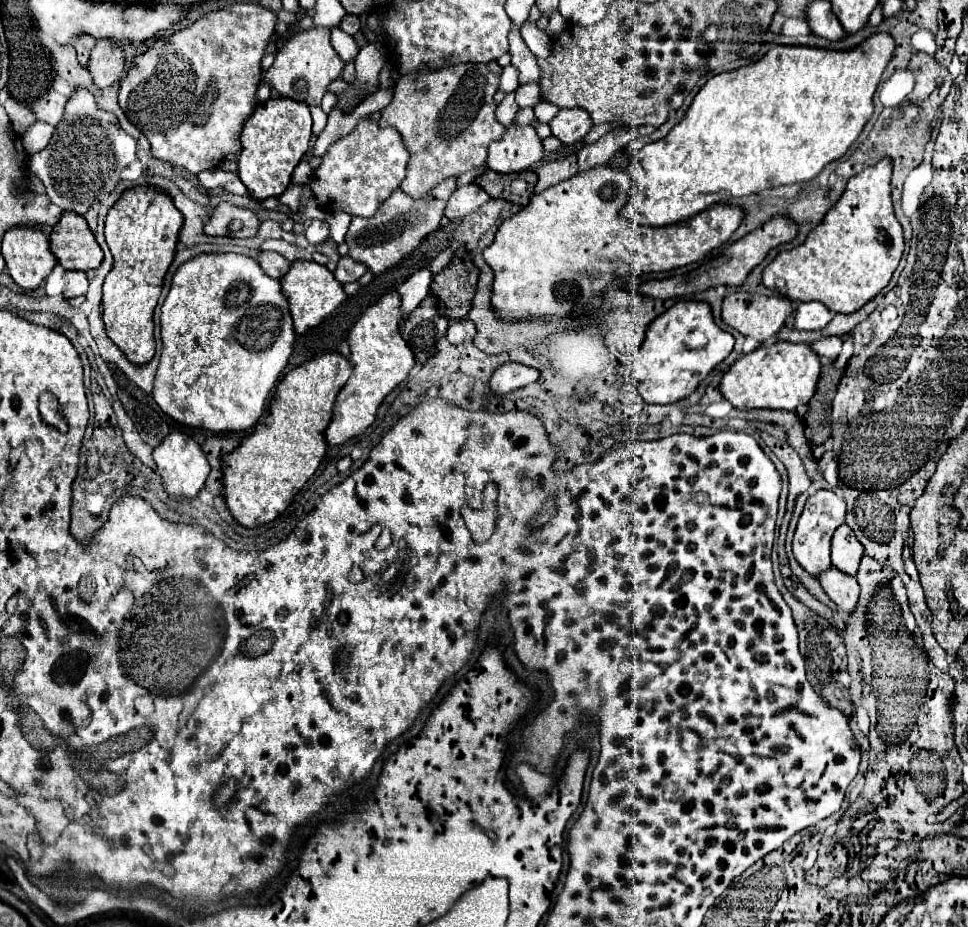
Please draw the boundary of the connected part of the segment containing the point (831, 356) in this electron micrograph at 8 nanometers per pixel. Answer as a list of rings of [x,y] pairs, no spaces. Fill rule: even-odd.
[[[827,337],[827,339],[821,339],[817,343],[811,345],[811,349],[825,361],[833,363],[837,361],[839,353],[841,353],[841,347],[843,347],[843,339],[841,337]]]

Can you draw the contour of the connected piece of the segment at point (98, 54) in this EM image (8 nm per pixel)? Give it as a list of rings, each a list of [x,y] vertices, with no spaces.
[[[97,41],[95,49],[91,51],[89,65],[93,83],[99,89],[107,89],[113,83],[119,83],[125,75],[125,55],[123,49],[111,41]]]

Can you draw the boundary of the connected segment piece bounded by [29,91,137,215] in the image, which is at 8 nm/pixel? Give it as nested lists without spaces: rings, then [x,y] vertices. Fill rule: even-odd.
[[[75,91],[51,143],[31,155],[29,171],[43,181],[45,193],[55,205],[85,215],[101,193],[109,193],[121,181],[121,171],[135,161],[135,145],[135,139],[119,127],[115,115],[95,107],[95,97],[89,91]]]

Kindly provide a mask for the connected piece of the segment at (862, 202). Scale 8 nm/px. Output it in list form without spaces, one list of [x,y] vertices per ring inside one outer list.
[[[889,159],[851,177],[843,197],[807,241],[797,249],[781,251],[763,271],[763,285],[787,299],[819,301],[845,315],[871,301],[891,281],[903,253],[903,227],[893,213],[889,181]]]

